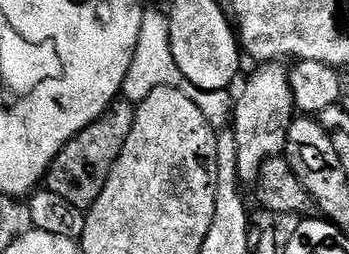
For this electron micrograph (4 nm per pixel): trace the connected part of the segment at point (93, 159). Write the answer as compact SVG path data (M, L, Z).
M123 99L113 101L99 119L87 125L74 139L70 139L70 143L66 143L64 150L48 169L46 189L80 210L91 209L93 203L102 195L114 163L122 155L126 139L130 139L135 118L136 105L133 102Z

